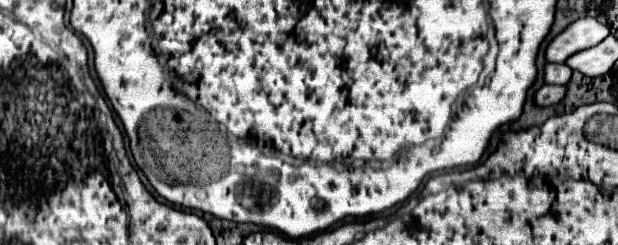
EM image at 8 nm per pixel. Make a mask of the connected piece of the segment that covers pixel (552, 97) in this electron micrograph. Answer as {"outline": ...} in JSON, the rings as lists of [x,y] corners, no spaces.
{"outline":[[[545,84],[541,90],[535,92],[535,102],[537,102],[539,106],[553,106],[553,104],[561,102],[563,96],[565,96],[565,86]]]}

